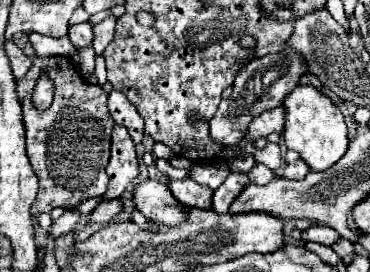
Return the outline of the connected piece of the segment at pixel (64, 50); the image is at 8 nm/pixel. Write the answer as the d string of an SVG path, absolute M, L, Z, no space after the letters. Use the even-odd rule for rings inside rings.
M32 33L30 35L30 43L36 51L38 57L54 57L54 55L62 55L62 57L74 57L78 51L72 49L68 37L62 37L62 39L52 39L52 37L46 37L46 35L38 35L38 33Z

